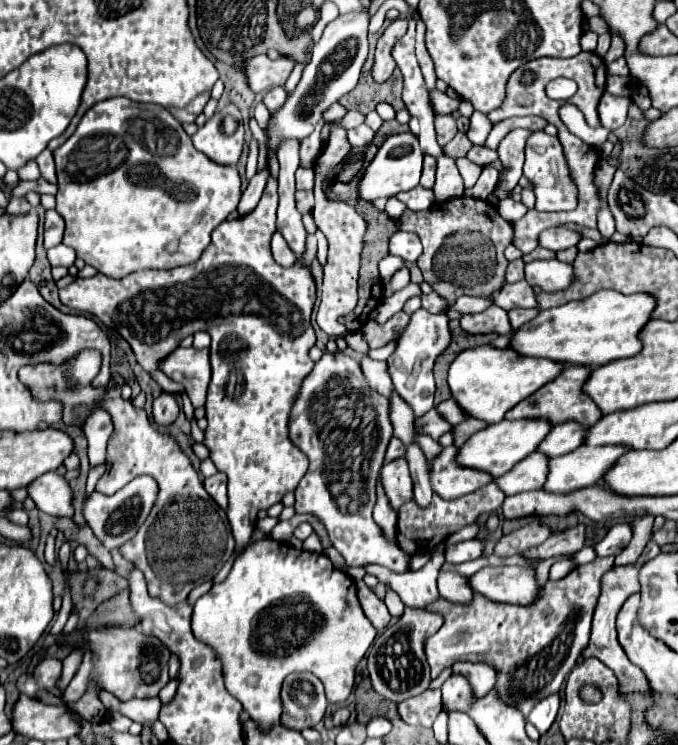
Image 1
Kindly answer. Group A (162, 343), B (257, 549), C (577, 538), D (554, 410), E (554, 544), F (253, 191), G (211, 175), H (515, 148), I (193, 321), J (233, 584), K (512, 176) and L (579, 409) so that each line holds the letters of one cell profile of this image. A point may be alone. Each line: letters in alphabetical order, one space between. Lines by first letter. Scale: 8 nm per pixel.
A I
B J
C E
D L
F
G
H K

